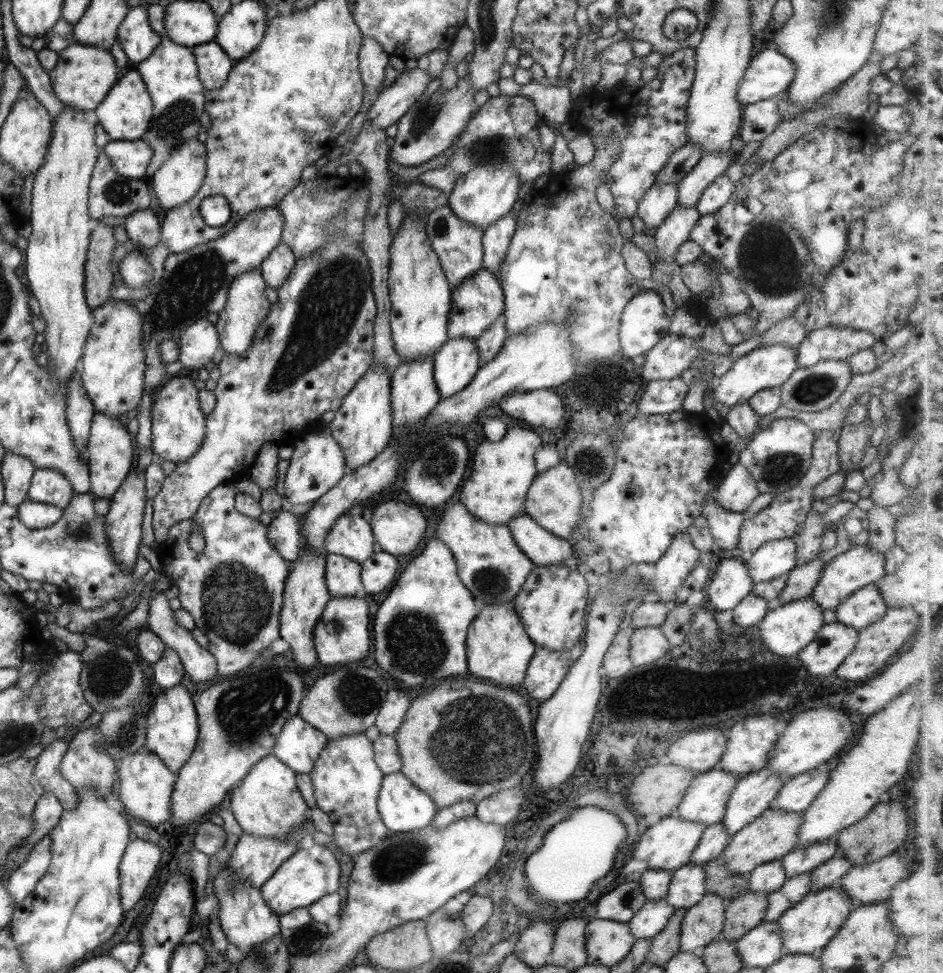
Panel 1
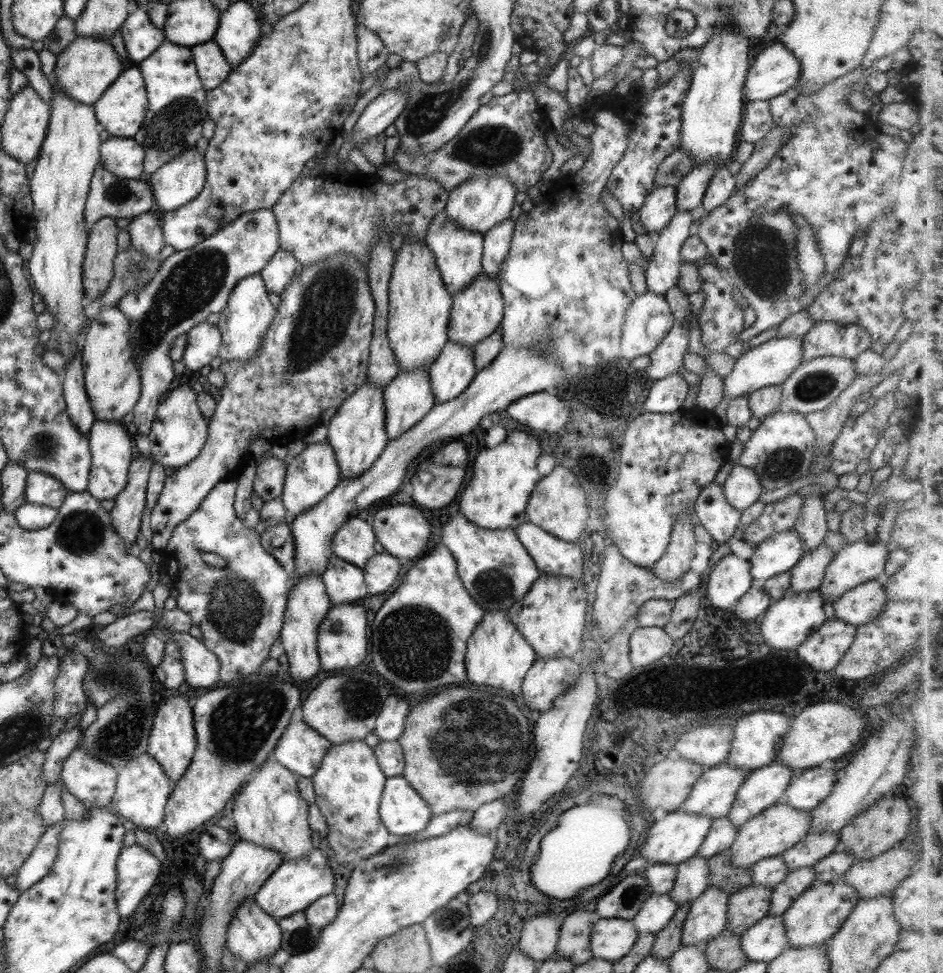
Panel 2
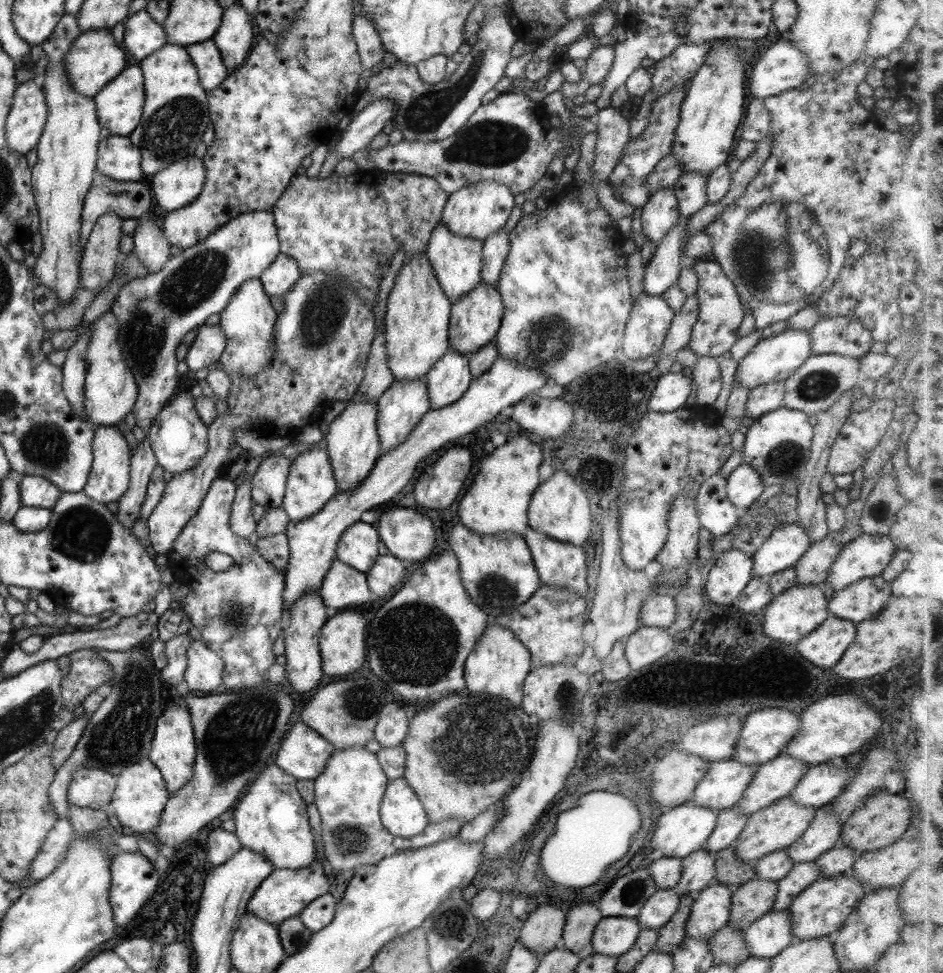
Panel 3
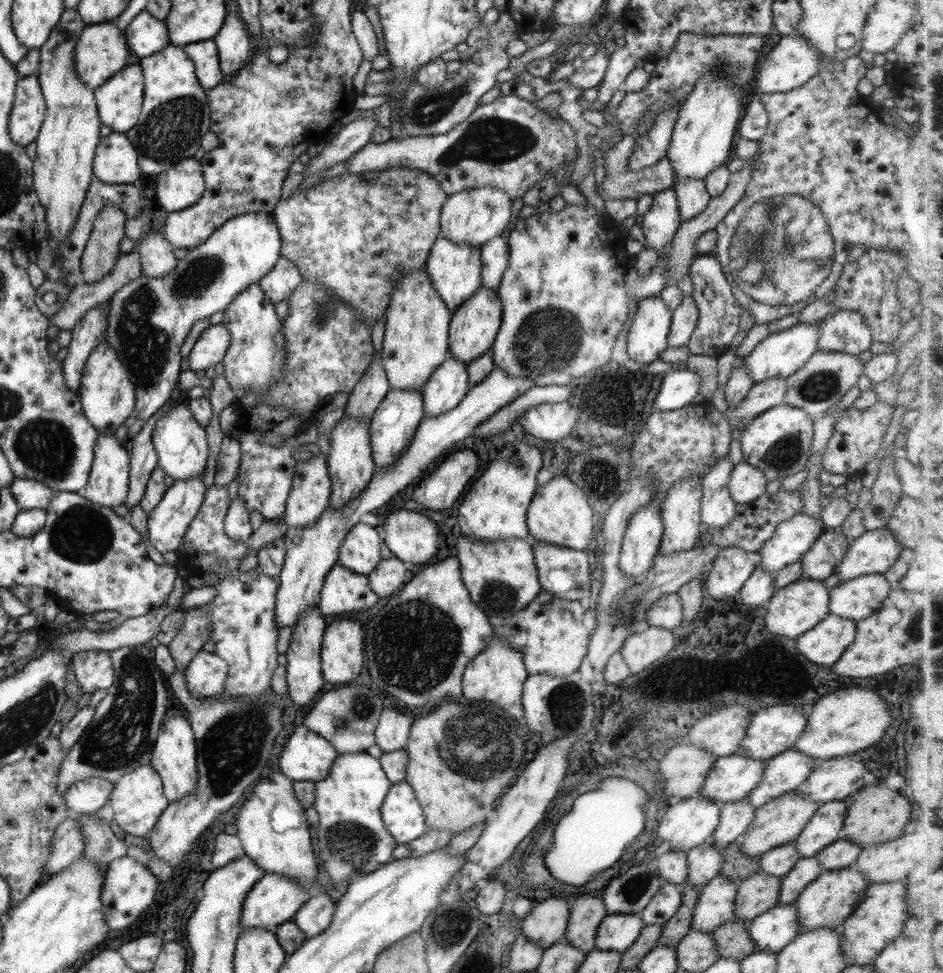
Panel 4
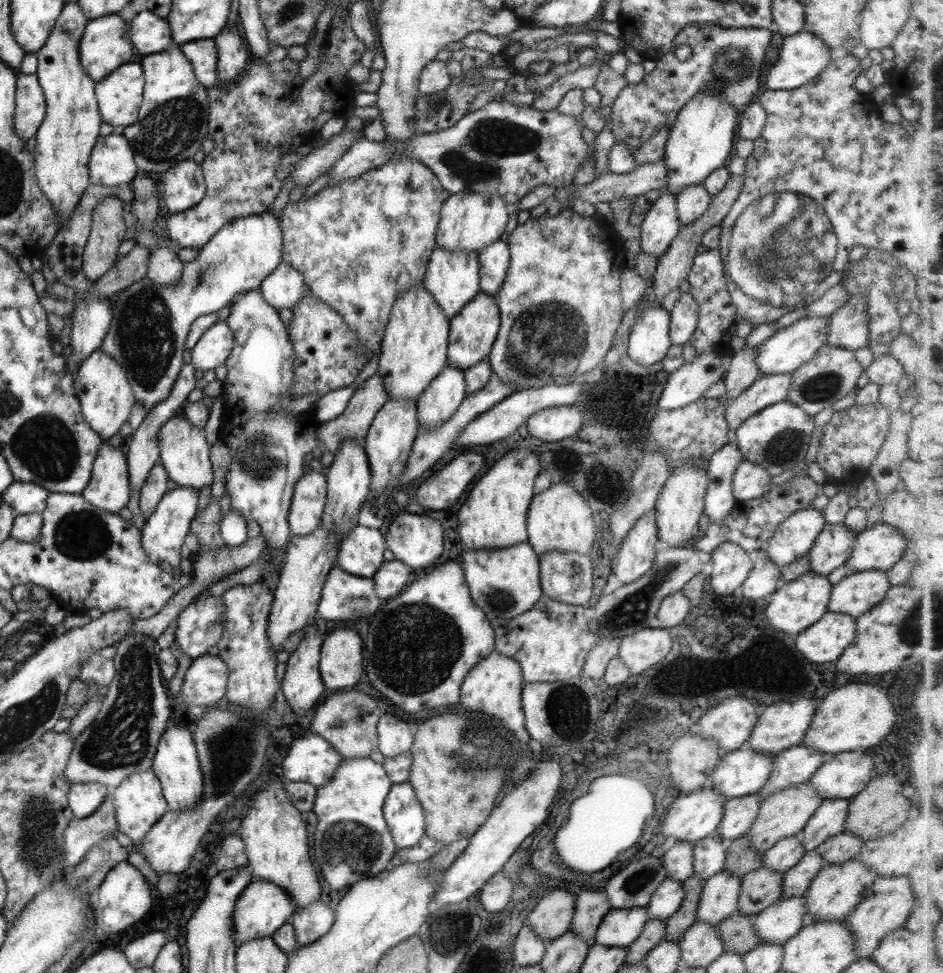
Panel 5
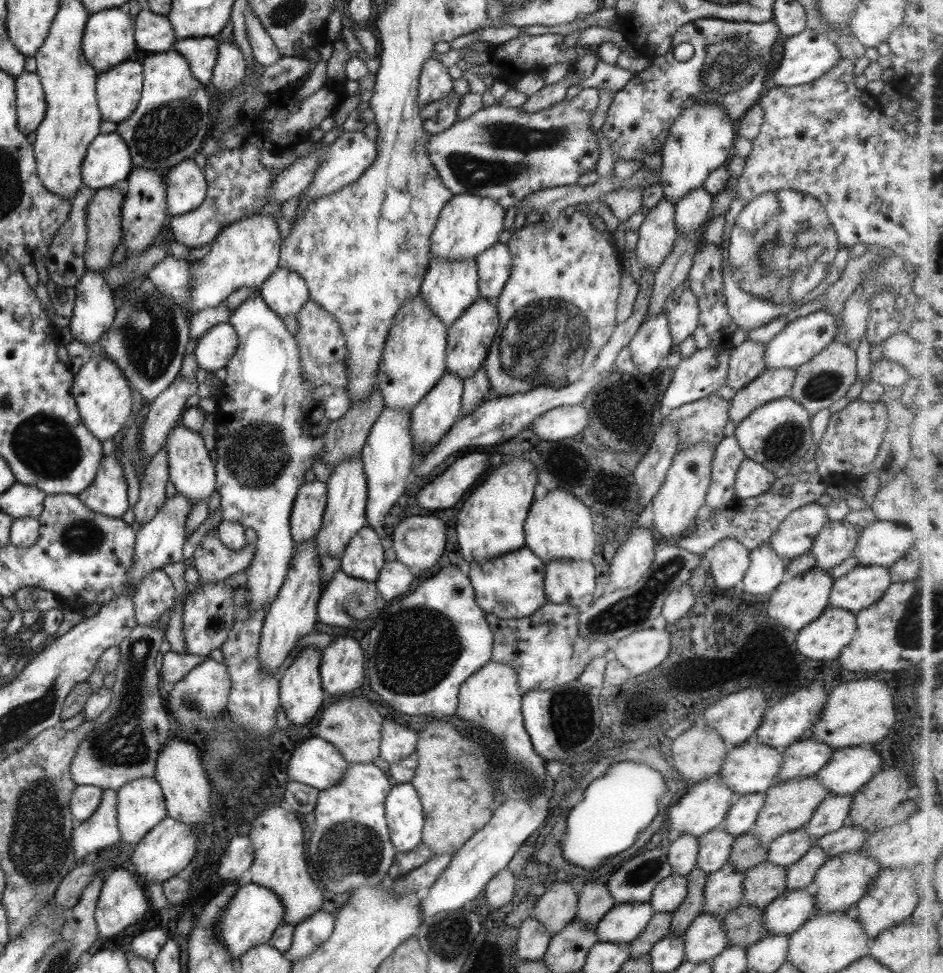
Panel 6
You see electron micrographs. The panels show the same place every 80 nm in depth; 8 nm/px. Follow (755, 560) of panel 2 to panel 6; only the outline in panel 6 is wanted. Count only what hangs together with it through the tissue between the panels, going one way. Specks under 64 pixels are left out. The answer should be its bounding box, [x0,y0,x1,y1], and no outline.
[768,503,830,561]

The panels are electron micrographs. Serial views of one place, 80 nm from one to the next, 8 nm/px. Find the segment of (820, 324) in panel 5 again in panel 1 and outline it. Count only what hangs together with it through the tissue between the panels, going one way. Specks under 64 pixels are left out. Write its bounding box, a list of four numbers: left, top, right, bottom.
[711,344,797,409]

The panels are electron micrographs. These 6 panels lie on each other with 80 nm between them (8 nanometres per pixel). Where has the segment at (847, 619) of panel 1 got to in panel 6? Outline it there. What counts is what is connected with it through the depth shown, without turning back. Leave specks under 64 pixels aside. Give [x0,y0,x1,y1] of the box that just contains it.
[828,565,891,614]

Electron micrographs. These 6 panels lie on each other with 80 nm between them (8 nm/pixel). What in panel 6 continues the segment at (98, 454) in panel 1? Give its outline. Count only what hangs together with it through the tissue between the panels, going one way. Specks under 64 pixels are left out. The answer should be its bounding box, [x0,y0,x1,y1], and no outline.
[76,453,130,518]

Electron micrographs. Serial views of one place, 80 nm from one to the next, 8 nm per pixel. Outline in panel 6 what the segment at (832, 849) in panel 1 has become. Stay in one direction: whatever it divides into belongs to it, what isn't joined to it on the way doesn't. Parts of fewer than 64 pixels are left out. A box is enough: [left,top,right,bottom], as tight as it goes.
[804,795,851,845]

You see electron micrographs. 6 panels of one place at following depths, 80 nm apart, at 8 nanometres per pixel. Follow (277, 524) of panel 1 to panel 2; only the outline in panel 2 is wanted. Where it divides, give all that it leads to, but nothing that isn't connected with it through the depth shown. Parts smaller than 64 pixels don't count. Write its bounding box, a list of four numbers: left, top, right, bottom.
[258,517,294,576]

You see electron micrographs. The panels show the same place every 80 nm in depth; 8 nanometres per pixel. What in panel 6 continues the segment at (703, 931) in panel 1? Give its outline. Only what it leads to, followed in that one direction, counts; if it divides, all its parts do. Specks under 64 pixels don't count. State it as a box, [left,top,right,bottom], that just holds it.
[701,863,744,917]

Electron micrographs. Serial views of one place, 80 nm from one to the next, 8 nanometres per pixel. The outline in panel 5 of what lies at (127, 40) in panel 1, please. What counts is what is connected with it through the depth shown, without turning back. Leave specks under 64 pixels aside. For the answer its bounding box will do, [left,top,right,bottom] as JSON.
[128,9,173,55]

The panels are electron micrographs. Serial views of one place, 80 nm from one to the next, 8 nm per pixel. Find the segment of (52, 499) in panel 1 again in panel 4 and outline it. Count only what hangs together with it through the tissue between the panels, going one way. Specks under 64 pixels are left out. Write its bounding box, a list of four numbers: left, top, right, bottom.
[8,478,54,510]

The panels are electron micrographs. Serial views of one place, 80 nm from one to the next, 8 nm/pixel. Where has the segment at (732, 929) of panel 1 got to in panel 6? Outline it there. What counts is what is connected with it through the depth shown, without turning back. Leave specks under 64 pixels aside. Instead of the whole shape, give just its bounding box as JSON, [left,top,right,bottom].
[740,861,786,909]

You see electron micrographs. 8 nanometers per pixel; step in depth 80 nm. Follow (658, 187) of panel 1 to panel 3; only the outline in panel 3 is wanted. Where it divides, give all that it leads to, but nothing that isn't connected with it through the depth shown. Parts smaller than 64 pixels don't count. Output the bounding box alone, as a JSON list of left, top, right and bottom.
[640,188,681,244]

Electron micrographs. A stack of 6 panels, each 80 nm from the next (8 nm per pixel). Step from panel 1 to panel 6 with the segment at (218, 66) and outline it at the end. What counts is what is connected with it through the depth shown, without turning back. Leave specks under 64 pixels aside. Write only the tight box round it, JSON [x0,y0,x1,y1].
[173,37,217,88]

